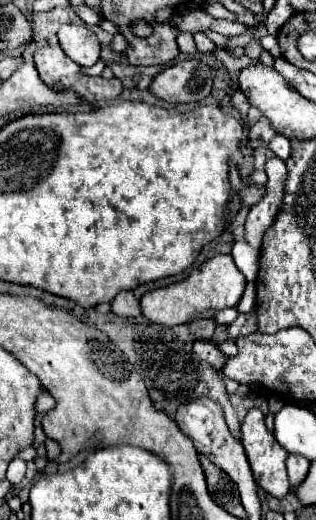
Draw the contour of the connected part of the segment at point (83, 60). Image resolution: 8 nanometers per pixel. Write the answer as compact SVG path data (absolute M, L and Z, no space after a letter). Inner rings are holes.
M63 24L59 28L57 38L59 38L63 52L79 66L93 66L99 60L101 46L97 42L97 36L85 26Z

